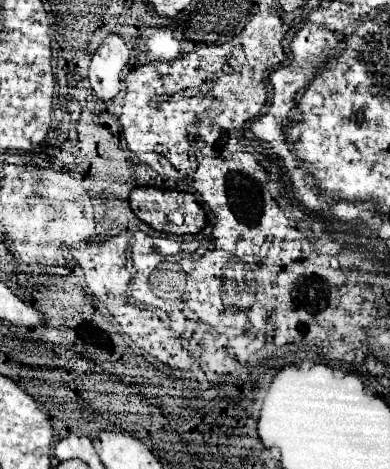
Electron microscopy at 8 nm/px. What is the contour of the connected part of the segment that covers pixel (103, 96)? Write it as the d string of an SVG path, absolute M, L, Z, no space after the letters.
M108 36L104 40L104 44L98 48L98 56L94 58L92 66L90 66L90 82L92 82L92 88L96 90L96 96L100 100L112 100L118 92L120 92L120 86L122 86L122 76L124 76L124 68L130 64L130 50L128 46L122 42L120 36Z

